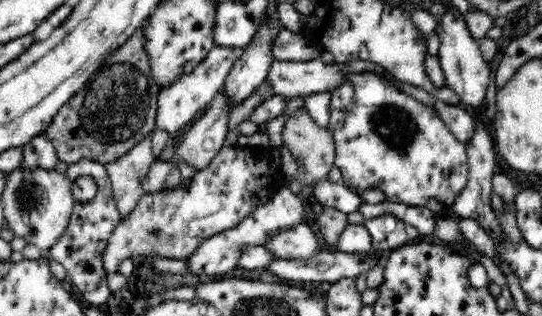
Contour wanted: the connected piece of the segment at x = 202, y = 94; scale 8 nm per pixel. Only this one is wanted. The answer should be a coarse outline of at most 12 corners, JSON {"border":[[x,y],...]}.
{"border":[[213,44],[158,95],[156,128],[199,119],[243,48]]}

